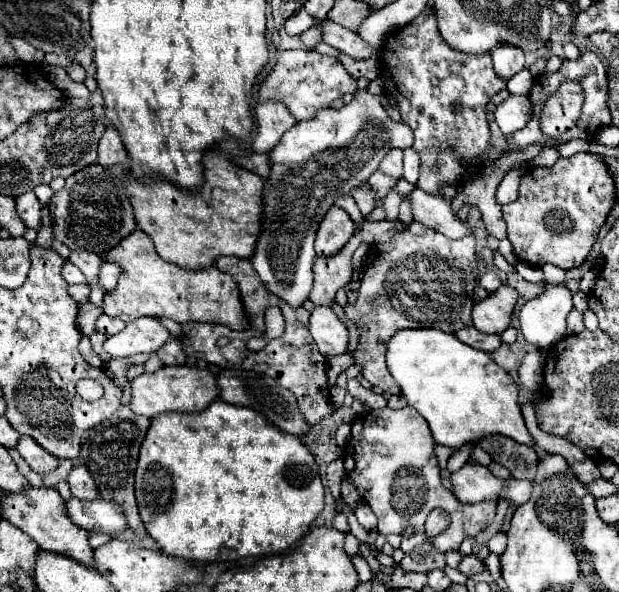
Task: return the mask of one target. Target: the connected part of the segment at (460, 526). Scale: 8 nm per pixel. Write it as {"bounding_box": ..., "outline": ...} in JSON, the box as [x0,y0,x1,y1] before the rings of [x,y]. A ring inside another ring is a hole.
{"bounding_box":[343,407,497,553],"outline":[[[383,407],[383,409],[377,409],[377,411],[365,413],[365,415],[361,415],[361,417],[357,417],[353,421],[351,439],[345,443],[345,449],[343,449],[345,451],[345,473],[353,481],[353,485],[357,487],[357,491],[361,493],[363,501],[377,515],[379,533],[381,535],[389,535],[389,533],[401,535],[405,527],[409,527],[409,525],[417,527],[417,533],[413,537],[409,537],[409,539],[405,537],[403,539],[403,543],[401,543],[403,553],[409,553],[417,545],[421,545],[421,543],[427,541],[423,525],[425,525],[425,519],[427,519],[429,511],[433,511],[433,509],[443,509],[443,511],[447,511],[451,515],[451,523],[449,523],[447,531],[443,531],[437,537],[433,537],[433,545],[439,551],[443,551],[443,553],[459,549],[459,545],[463,543],[463,539],[475,537],[477,533],[481,533],[493,521],[493,517],[495,517],[497,503],[493,503],[493,501],[481,501],[481,503],[475,503],[475,505],[463,505],[445,487],[441,487],[439,465],[437,465],[437,457],[433,453],[433,447],[435,447],[435,441],[431,437],[429,425],[427,425],[427,421],[413,407],[403,407],[399,411]]]}

